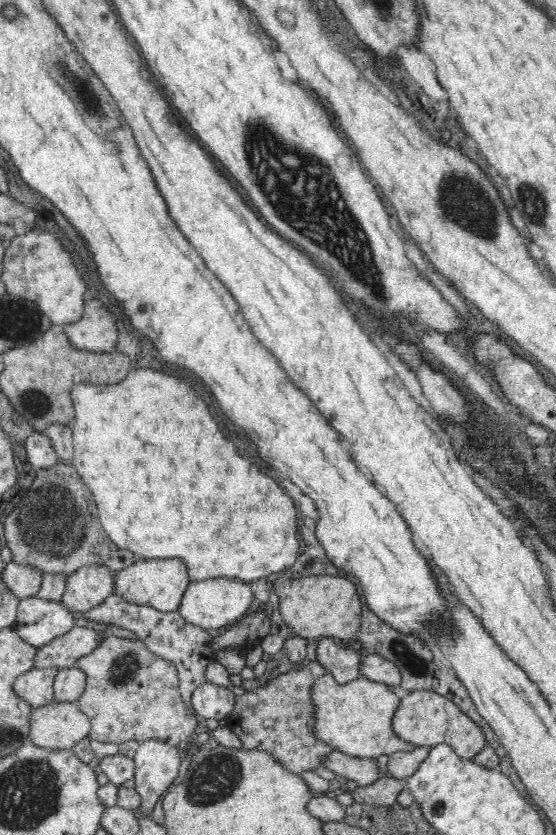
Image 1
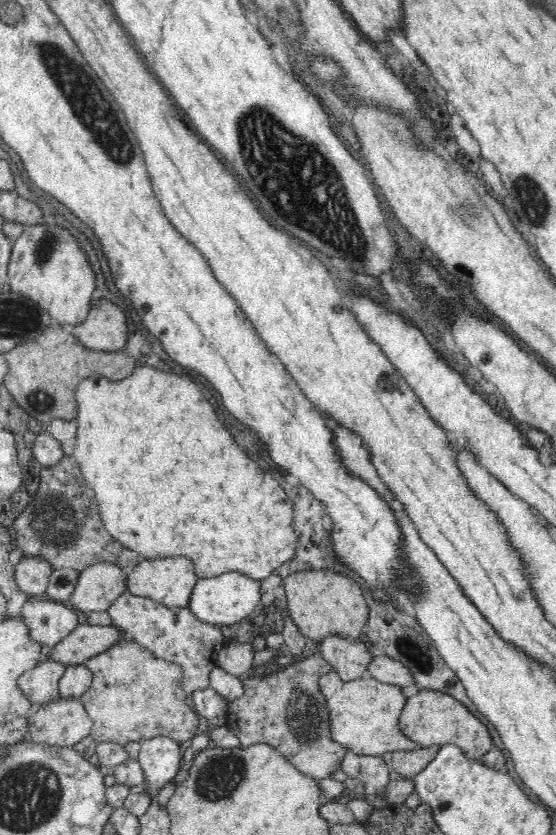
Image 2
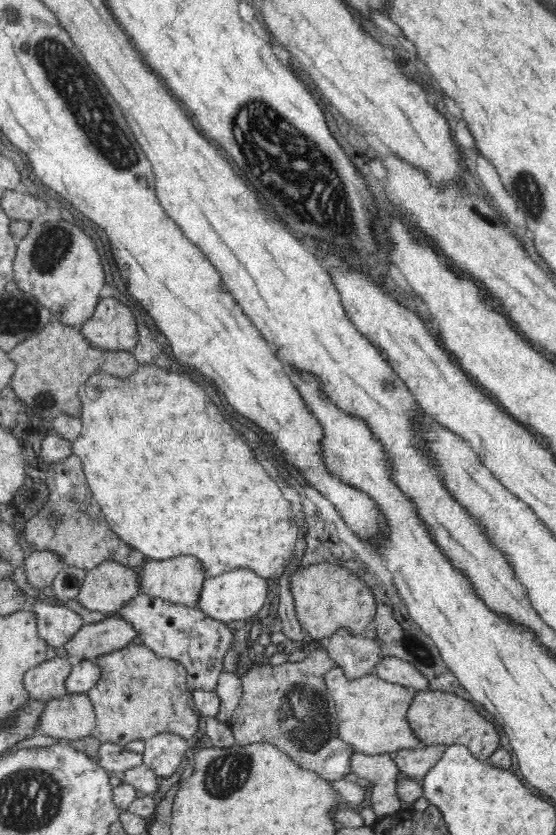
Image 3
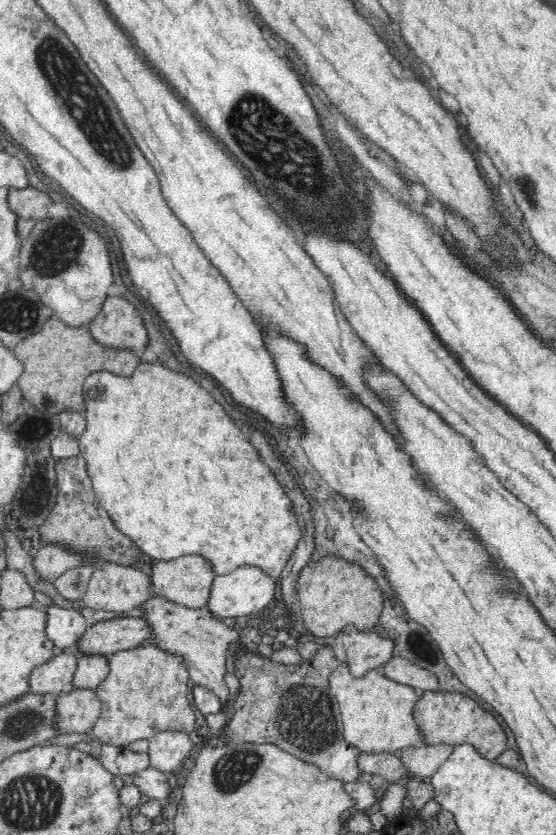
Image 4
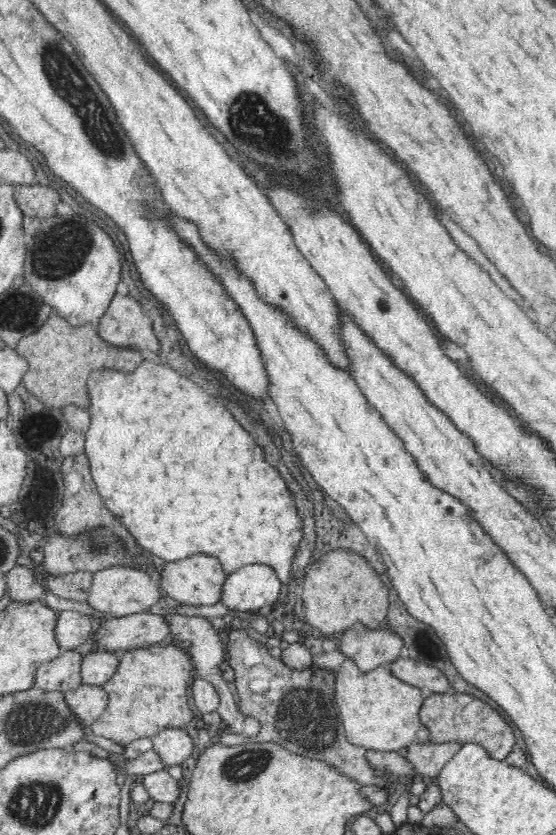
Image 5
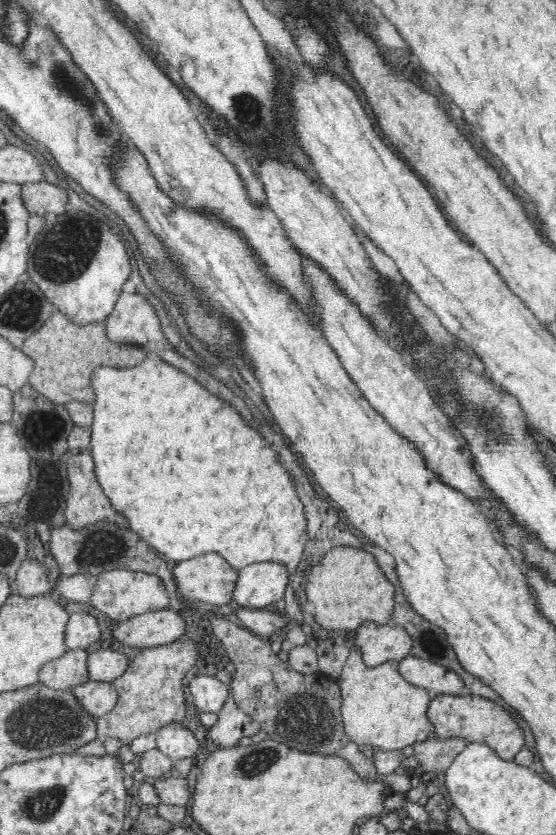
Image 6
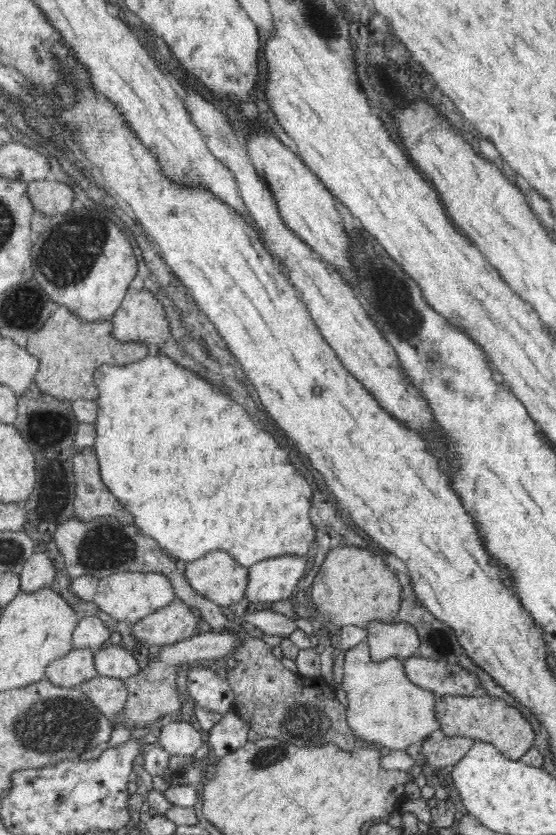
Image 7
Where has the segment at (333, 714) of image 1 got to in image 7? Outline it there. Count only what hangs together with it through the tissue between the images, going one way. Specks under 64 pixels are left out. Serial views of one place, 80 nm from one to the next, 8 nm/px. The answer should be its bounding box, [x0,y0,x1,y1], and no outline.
[343,641,440,750]

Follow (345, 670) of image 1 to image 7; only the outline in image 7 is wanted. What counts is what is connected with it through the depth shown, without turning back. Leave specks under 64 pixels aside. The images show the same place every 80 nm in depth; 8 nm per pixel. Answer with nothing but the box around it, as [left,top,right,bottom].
[365,621,420,662]

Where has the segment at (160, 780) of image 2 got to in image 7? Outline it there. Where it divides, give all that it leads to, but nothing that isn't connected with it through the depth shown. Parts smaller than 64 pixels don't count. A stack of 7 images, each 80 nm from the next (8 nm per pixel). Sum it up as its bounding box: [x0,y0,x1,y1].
[156,720,203,756]

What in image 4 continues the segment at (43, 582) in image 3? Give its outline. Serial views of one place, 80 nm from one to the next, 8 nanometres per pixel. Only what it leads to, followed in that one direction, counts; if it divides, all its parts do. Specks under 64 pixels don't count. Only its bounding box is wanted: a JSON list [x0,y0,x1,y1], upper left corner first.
[33,545,84,583]

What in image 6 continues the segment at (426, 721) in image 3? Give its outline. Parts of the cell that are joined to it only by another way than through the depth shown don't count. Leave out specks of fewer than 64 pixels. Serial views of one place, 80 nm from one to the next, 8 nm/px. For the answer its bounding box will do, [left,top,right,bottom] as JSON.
[425,694,526,761]

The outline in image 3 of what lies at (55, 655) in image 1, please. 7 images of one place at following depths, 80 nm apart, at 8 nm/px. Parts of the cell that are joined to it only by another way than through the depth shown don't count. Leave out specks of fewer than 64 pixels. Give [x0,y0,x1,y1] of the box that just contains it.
[59,617,138,661]

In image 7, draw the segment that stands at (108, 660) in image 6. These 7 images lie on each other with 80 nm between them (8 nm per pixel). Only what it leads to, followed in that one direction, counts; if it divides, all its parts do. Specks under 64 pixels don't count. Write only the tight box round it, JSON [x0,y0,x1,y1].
[92,641,139,679]

